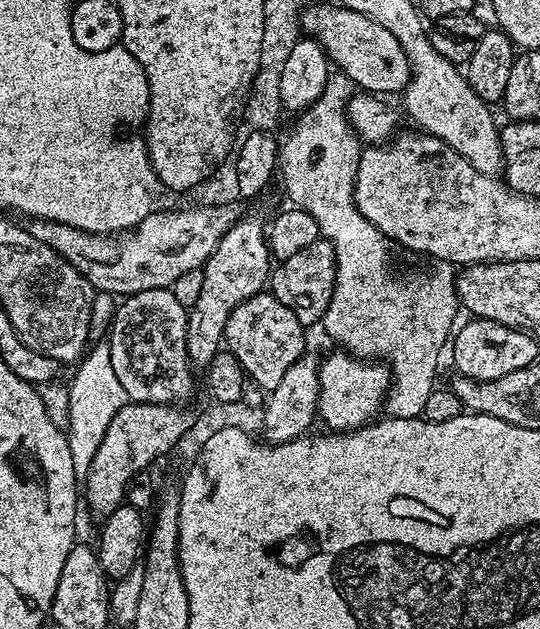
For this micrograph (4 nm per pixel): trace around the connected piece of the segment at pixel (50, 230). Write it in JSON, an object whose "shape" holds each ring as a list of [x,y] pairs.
{"shape":[[[32,218],[27,221],[26,227],[29,234],[34,238],[38,238],[38,242],[46,242],[46,246],[50,246],[58,254],[62,254],[62,258],[66,258],[66,262],[70,262],[74,266],[74,270],[81,272],[97,293],[108,293],[115,298],[133,296],[142,290],[171,288],[174,282],[178,282],[178,278],[182,278],[182,274],[190,274],[190,270],[195,268],[203,269],[204,263],[210,258],[208,250],[200,250],[198,246],[192,246],[192,244],[188,246],[186,254],[140,256],[142,252],[150,252],[150,250],[144,250],[146,246],[144,244],[136,244],[136,240],[121,240],[117,235],[103,232],[83,232],[81,228],[75,228],[58,221]]]}

